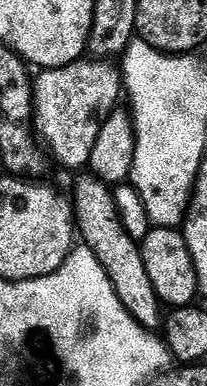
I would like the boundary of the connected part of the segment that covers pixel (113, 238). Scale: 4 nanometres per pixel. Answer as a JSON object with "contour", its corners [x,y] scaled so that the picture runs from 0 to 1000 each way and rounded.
{"contour":[[[415,451],[377,461],[372,479],[353,487],[353,508],[343,505],[343,526],[386,630],[420,635],[440,658],[478,668],[478,689],[517,699],[517,720],[536,720],[536,741],[614,813],[710,852],[773,852],[787,839],[787,790],[768,762],[749,762],[749,741],[729,741],[710,689],[691,689],[676,630],[643,622],[594,585],[546,510],[546,487],[464,456]]]}

